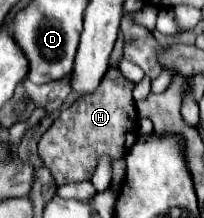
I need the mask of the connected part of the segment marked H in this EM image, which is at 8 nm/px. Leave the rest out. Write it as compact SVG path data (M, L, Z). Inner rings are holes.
M112 66L104 74L98 90L92 96L84 96L76 100L70 108L62 110L54 124L42 134L38 142L38 154L44 166L54 176L56 186L90 180L102 156L120 158L128 154L132 142L130 138L136 134L132 90L134 84L126 80L116 66ZM126 124L132 124L132 134L128 134Z

